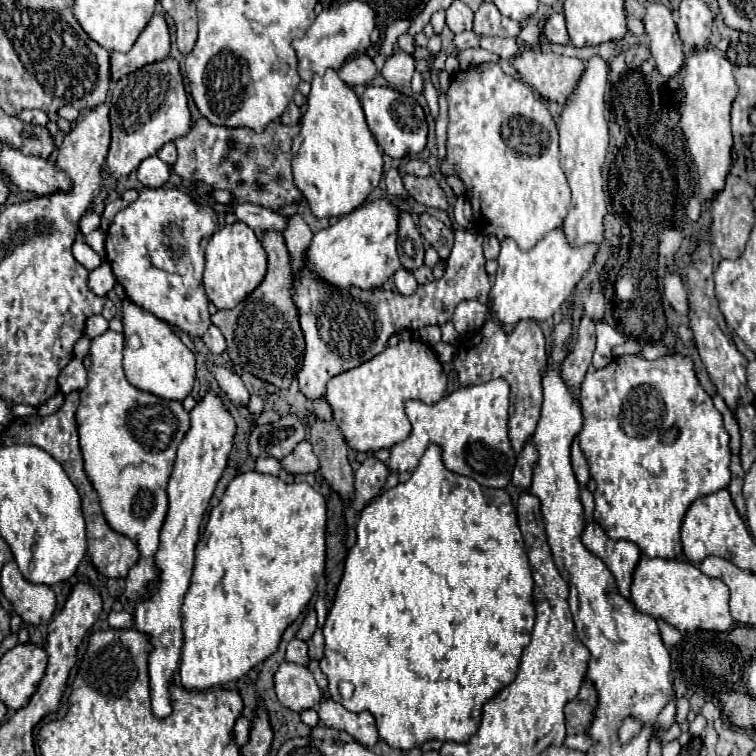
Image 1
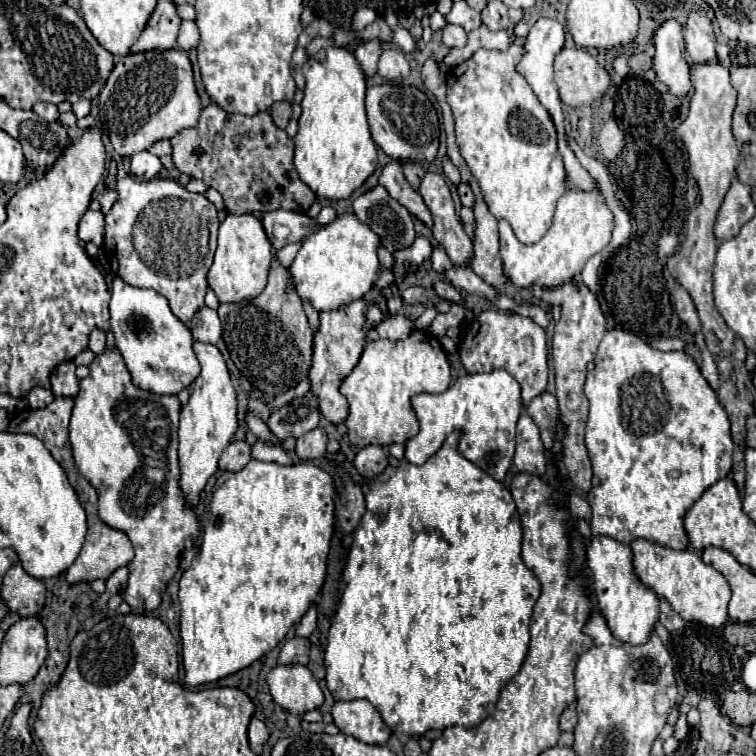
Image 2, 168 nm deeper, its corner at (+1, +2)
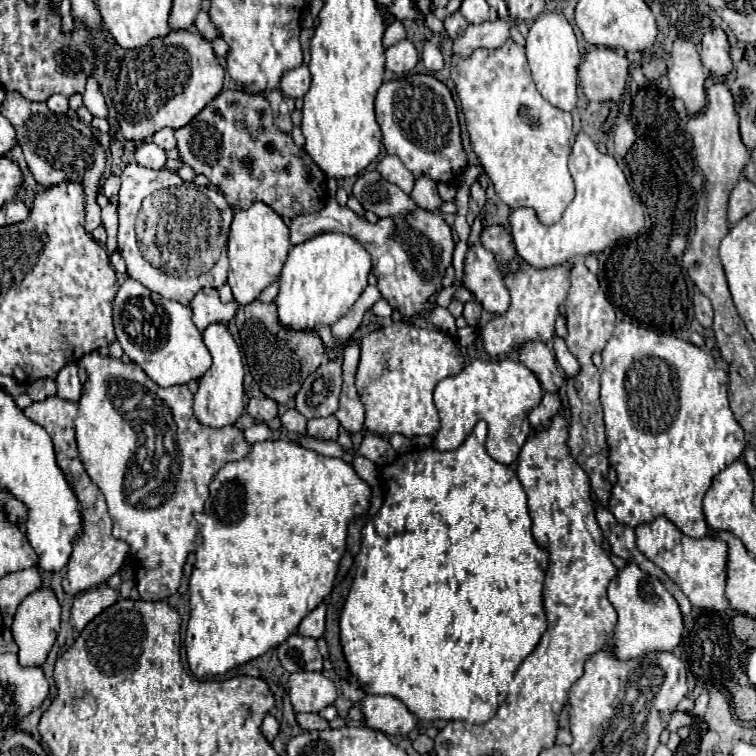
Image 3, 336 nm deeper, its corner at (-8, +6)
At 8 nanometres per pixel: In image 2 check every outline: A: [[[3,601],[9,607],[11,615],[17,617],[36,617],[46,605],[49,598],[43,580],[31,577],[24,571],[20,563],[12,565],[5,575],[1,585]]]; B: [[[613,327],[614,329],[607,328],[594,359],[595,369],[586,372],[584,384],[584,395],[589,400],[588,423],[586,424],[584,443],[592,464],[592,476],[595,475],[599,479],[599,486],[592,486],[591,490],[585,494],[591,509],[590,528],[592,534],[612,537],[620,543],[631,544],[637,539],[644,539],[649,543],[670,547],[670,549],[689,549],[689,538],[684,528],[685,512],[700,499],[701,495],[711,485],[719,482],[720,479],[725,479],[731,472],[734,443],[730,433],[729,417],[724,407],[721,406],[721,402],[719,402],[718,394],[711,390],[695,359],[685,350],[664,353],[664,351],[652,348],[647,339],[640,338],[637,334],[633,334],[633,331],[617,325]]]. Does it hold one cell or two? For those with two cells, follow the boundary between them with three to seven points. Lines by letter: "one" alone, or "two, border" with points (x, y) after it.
A: one
B: one

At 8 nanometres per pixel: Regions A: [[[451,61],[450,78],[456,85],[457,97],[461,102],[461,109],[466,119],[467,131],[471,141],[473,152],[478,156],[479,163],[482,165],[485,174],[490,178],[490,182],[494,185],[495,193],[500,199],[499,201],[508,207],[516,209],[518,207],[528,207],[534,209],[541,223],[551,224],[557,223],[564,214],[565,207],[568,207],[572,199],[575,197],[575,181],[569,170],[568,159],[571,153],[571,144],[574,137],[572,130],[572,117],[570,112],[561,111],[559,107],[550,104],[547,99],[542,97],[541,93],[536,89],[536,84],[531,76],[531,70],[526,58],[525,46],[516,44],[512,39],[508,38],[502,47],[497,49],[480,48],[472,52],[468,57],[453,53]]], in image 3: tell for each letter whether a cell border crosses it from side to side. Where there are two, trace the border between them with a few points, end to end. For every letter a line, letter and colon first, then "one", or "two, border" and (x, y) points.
A: one

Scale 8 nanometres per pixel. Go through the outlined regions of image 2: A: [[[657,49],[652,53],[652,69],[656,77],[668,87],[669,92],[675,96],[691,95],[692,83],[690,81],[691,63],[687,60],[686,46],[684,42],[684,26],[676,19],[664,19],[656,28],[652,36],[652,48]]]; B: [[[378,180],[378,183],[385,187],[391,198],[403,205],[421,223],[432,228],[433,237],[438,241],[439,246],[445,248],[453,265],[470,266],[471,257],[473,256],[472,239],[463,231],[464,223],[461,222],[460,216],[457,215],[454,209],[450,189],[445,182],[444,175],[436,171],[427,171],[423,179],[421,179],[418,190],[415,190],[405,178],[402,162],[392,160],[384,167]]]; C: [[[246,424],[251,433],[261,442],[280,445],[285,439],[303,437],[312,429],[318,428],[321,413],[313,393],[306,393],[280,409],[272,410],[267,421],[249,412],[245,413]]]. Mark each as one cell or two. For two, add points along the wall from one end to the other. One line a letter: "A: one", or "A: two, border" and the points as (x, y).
A: one
B: two, border (418, 190), (418, 194), (431, 215), (432, 228)
C: two, border (266, 421), (266, 427), (281, 441)

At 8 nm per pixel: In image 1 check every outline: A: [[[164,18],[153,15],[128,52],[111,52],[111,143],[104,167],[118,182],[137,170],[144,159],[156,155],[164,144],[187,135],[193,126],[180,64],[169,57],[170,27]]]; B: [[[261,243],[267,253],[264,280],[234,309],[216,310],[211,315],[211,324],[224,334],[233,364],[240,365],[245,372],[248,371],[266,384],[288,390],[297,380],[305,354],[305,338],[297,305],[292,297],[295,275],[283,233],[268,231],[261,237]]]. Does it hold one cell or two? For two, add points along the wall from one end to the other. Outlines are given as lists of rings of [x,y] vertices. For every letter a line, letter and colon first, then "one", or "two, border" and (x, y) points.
A: two, border (168, 56), (144, 64), (124, 74), (112, 83)
B: one

